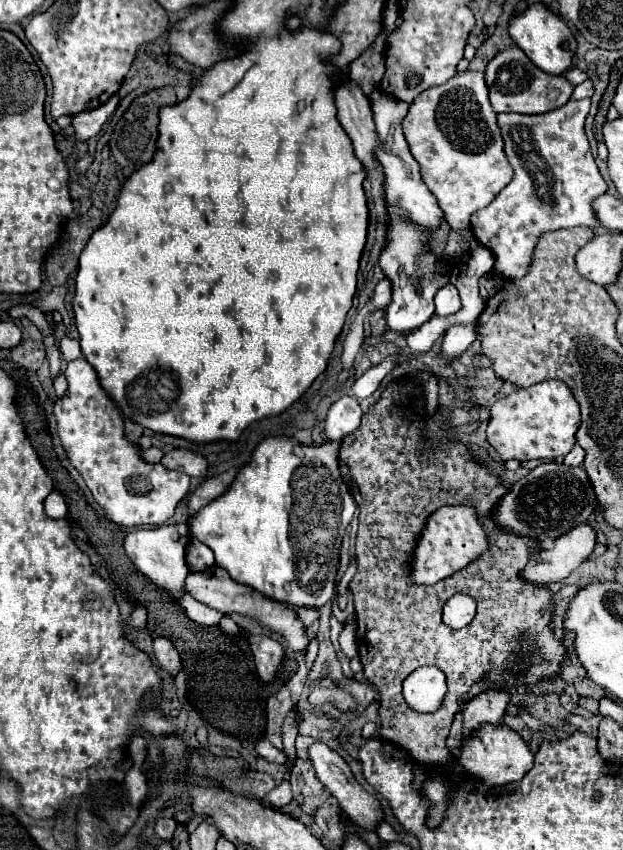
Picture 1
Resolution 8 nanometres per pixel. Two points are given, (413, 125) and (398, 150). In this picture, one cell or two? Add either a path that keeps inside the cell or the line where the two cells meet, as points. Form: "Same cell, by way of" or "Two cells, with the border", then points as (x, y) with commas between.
Two cells, with the border (410, 105), (409, 111), (401, 124), (403, 134), (413, 158), (419, 163), (423, 182), (437, 199), (437, 204), (443, 211), (444, 216)

